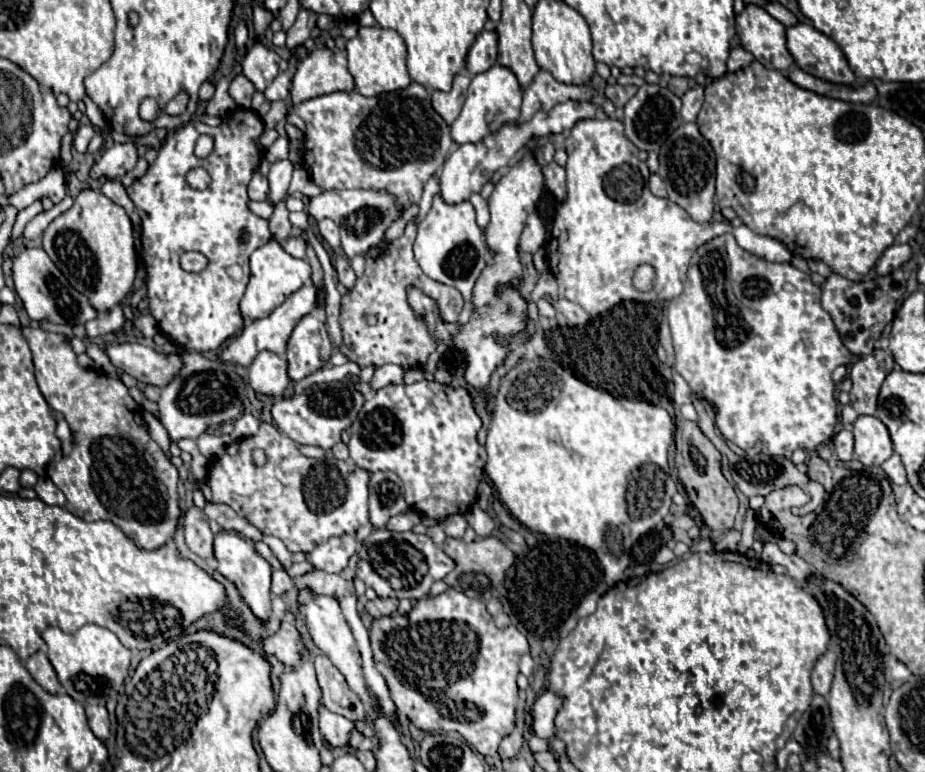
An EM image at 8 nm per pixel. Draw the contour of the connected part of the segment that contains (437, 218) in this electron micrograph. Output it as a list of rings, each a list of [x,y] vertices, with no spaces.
[[[436,194],[428,216],[418,224],[418,236],[414,242],[414,258],[418,266],[432,280],[458,288],[464,300],[470,302],[474,282],[484,270],[486,258],[488,258],[488,246],[484,242],[482,230],[476,224],[474,206],[468,200],[460,204],[446,204],[442,196]]]

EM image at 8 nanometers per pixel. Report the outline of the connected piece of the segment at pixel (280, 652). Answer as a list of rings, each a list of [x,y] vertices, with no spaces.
[[[284,622],[280,632],[270,636],[268,640],[264,640],[264,652],[274,654],[280,662],[290,664],[290,666],[300,662],[302,648],[304,648],[304,642],[300,638],[300,632],[290,622]]]

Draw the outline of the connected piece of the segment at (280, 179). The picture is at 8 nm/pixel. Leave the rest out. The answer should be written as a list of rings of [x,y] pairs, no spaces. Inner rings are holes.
[[[280,160],[274,162],[270,166],[270,174],[268,174],[268,182],[270,182],[270,190],[268,190],[268,202],[270,204],[278,204],[284,200],[286,192],[288,192],[288,184],[290,184],[290,176],[292,176],[292,164],[290,160]]]

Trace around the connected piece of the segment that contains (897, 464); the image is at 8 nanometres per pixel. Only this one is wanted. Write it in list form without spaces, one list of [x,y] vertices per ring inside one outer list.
[[[892,454],[884,464],[882,464],[884,472],[892,478],[892,482],[896,484],[906,484],[906,470],[902,466],[902,460],[898,454]]]

